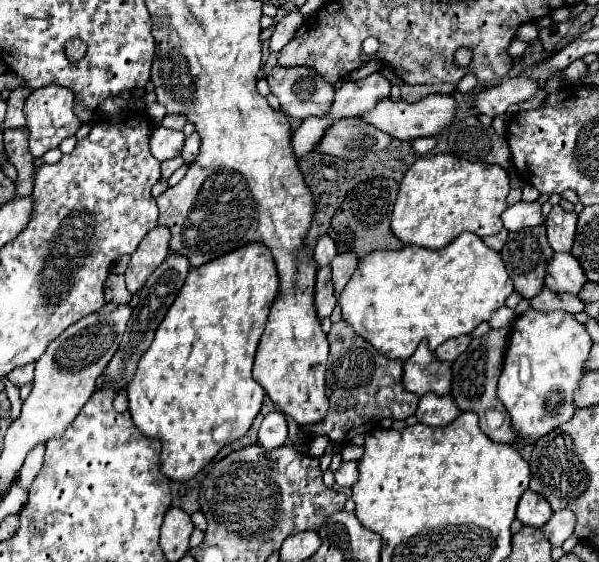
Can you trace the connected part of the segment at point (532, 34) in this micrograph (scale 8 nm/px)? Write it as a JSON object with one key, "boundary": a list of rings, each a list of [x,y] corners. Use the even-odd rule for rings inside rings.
{"boundary":[[[534,22],[529,24],[523,24],[519,30],[517,30],[517,38],[521,38],[525,42],[532,44],[538,40],[538,26]]]}

